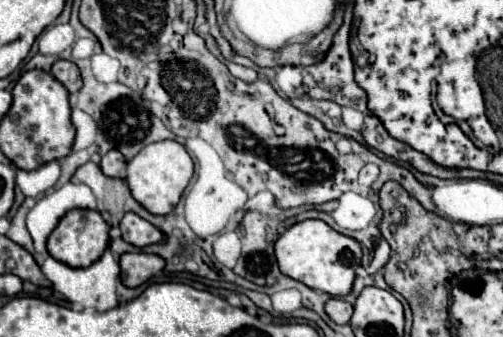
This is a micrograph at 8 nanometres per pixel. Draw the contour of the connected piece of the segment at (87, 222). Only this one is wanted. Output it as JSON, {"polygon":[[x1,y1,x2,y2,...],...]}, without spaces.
{"polygon":[[73,210,65,214,47,240,49,254,71,268,87,268,89,264,101,258,107,246,109,246,109,224,97,210]]}

